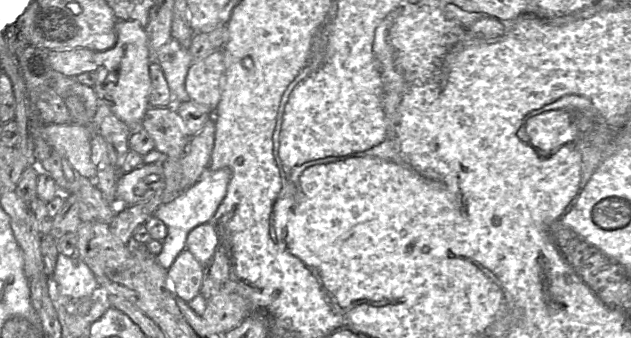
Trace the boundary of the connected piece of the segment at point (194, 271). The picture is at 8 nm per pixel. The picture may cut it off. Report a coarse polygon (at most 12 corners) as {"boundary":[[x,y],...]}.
{"boundary":[[185,248],[167,269],[186,302],[200,294],[204,266]]}

